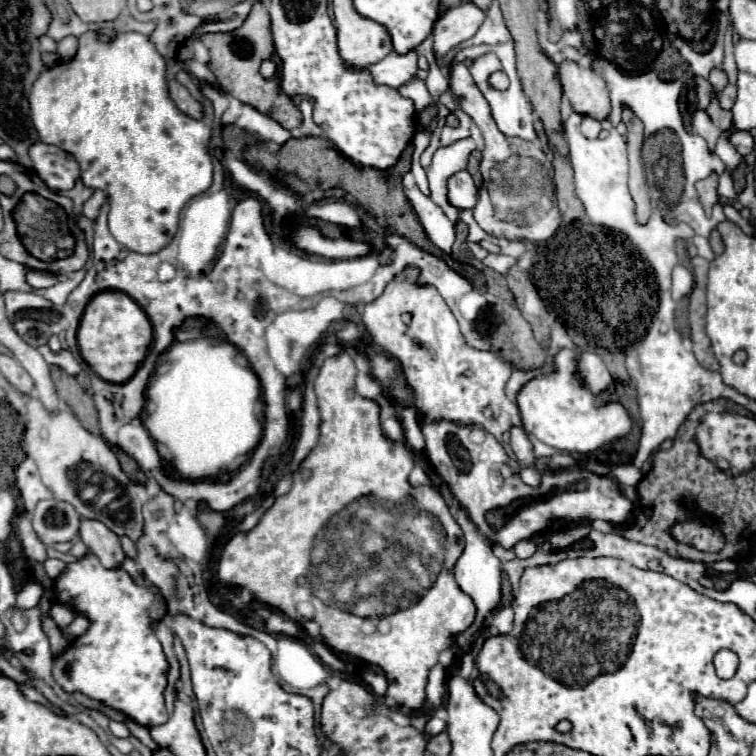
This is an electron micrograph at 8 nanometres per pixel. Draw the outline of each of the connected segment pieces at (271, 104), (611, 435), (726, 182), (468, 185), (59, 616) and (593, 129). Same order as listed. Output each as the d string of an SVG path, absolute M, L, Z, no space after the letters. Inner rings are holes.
M255 3L245 23L233 31L233 33L209 33L201 37L203 45L209 49L209 69L215 73L219 85L225 89L225 93L233 95L245 105L251 105L263 115L273 117L281 127L295 129L301 125L301 113L295 107L295 103L281 93L281 79L275 75L271 79L265 79L259 73L259 65L265 59L273 57L273 39L269 37L269 13L263 3Z
M563 349L555 355L555 367L555 373L541 375L527 383L517 397L523 429L527 433L559 451L589 453L631 431L631 419L621 403L601 407L593 403L593 393L577 379L577 355L571 349Z
M727 171L719 177L717 193L719 193L719 197L725 197L725 199L729 199L729 201L735 201L735 199L737 199L737 193L735 193L735 189L733 189L733 181L731 181L731 175L729 175Z
M457 171L455 175L451 175L447 189L449 189L449 203L459 211L473 209L473 205L477 203L477 187L467 171Z
M53 605L51 607L51 617L57 625L67 625L75 617L75 613L67 605Z
M583 117L581 133L583 133L587 139L597 139L599 133L601 133L601 123L599 123L599 121L593 121L593 117Z

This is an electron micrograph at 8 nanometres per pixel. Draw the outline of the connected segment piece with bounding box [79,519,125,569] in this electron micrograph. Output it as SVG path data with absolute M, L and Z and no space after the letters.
M81 519L79 537L85 541L89 551L99 557L99 561L105 567L113 569L113 565L123 563L125 553L121 549L119 537L111 529L107 529L107 525L103 525L101 521L97 521L97 519Z

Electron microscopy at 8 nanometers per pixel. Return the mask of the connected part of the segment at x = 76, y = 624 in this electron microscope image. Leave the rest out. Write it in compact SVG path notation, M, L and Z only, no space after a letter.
M77 615L73 621L71 621L71 625L67 625L67 627L63 627L61 629L61 633L63 633L63 637L65 639L69 639L69 641L73 641L75 637L79 637L81 633L85 633L85 629L89 627L89 621L85 621L85 617L81 617L81 615Z

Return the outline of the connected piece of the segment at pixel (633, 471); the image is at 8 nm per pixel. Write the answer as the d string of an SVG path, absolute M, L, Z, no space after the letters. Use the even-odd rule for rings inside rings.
M615 465L611 471L611 477L619 483L619 485L637 485L643 477L641 469L637 469L635 465Z

